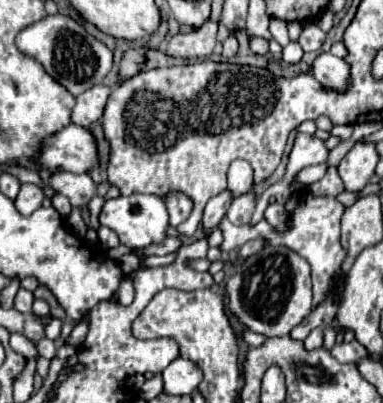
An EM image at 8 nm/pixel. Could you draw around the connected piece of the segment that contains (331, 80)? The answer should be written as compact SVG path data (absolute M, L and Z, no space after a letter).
M321 52L311 66L311 74L325 86L337 92L345 92L349 84L349 66L333 56L331 52Z

